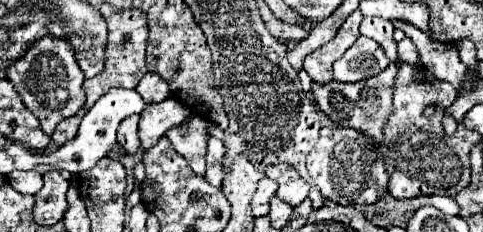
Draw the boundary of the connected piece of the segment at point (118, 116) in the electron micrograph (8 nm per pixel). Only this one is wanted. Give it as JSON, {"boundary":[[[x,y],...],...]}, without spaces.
{"boundary":[[[121,87],[107,91],[107,95],[103,95],[103,99],[99,99],[99,101],[95,101],[95,105],[87,111],[87,115],[83,117],[83,121],[79,125],[77,135],[73,139],[69,139],[65,145],[61,145],[59,149],[55,149],[51,155],[37,157],[37,161],[59,165],[61,169],[67,169],[73,175],[79,175],[79,173],[91,169],[99,159],[103,159],[103,137],[109,137],[113,133],[113,125],[119,125],[119,121],[123,121],[129,115],[140,115],[143,107],[145,107],[145,101],[141,99],[141,95],[137,91],[127,91]]]}

